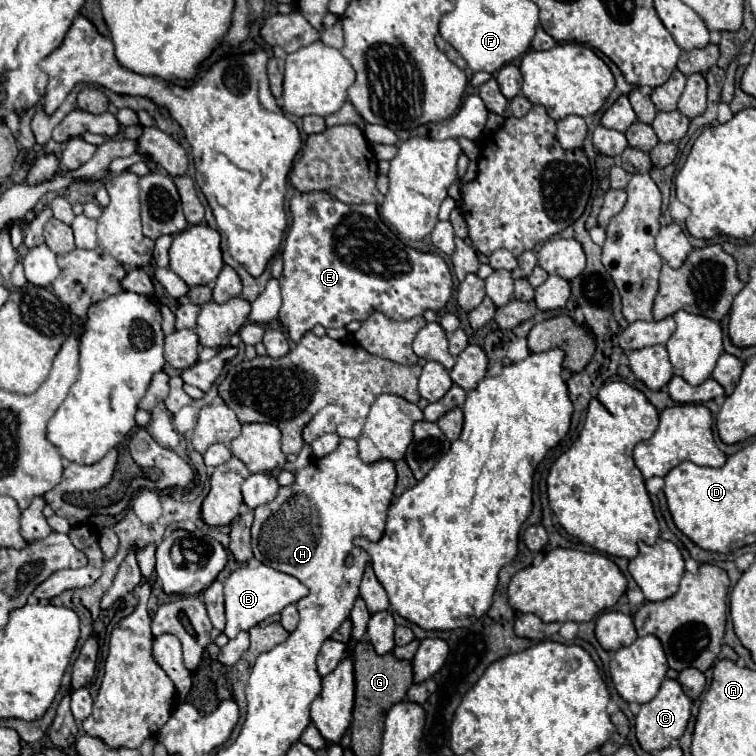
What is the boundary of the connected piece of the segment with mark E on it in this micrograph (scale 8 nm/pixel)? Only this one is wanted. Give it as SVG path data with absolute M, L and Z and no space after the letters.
M328 192L296 194L290 200L292 226L284 242L284 272L280 276L282 308L280 322L288 336L300 342L304 332L318 324L324 328L344 328L348 322L364 322L372 312L382 312L392 320L408 320L426 310L440 312L452 296L452 276L446 262L436 254L424 254L404 246L398 236L380 220L376 204L344 204Z

